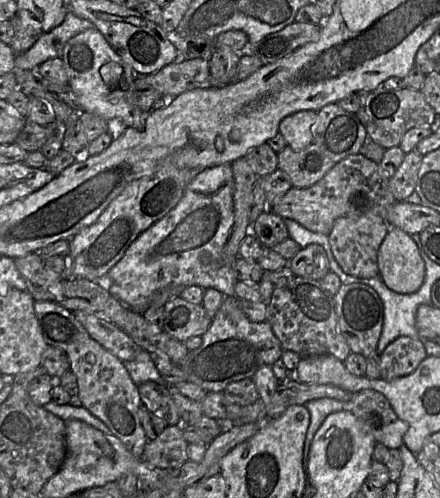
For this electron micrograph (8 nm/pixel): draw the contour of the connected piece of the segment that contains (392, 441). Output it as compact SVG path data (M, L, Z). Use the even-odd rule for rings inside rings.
M365 389L353 394L345 410L359 418L370 430L376 442L389 449L400 449L408 429L398 418L387 398L375 390Z

